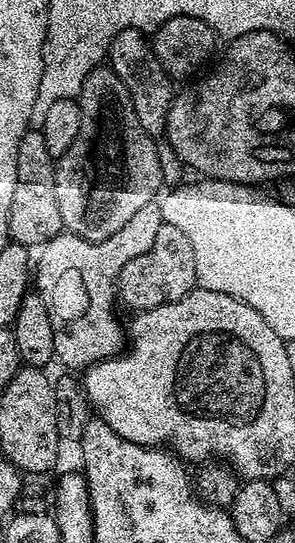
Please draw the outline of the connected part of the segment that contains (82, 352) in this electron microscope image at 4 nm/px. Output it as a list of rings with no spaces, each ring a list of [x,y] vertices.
[[[151,202],[126,224],[122,224],[122,228],[114,232],[114,236],[106,236],[106,240],[91,242],[82,240],[76,234],[62,232],[56,238],[51,238],[45,246],[39,247],[40,259],[37,257],[34,262],[34,290],[40,295],[46,312],[50,314],[57,363],[61,362],[72,370],[83,371],[89,366],[95,366],[97,362],[119,355],[125,349],[126,330],[122,322],[120,326],[119,320],[116,319],[120,273],[122,268],[126,268],[126,264],[130,264],[130,260],[142,256],[142,252],[150,252],[154,239],[158,237],[158,228],[164,225],[159,205]]]

